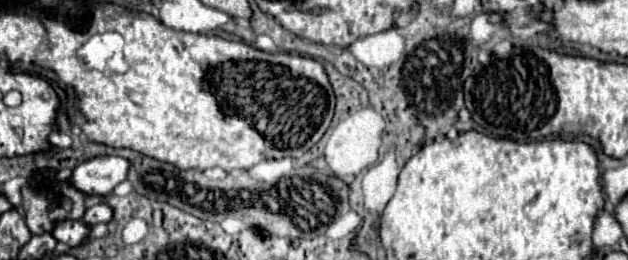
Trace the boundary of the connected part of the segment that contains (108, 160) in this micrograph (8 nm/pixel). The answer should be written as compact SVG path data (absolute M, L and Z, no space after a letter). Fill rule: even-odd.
M103 155L103 157L93 157L93 159L77 165L71 175L71 183L75 185L75 189L79 189L87 195L105 197L121 181L127 179L127 173L129 173L127 159Z

